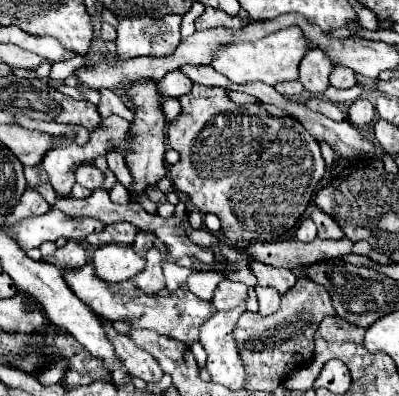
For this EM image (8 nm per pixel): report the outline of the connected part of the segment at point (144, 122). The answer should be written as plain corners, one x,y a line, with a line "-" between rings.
143,80
133,84
127,94
133,98
135,102
135,120
133,120
133,134
135,134
135,144
131,148
129,154
129,170
133,174
133,188
135,194
131,196
133,202
139,202
147,212
157,212
157,206
147,200
147,196
143,194
143,190
149,184
157,184
163,176
165,176
165,116
161,112
161,104
159,104
159,92
153,80

